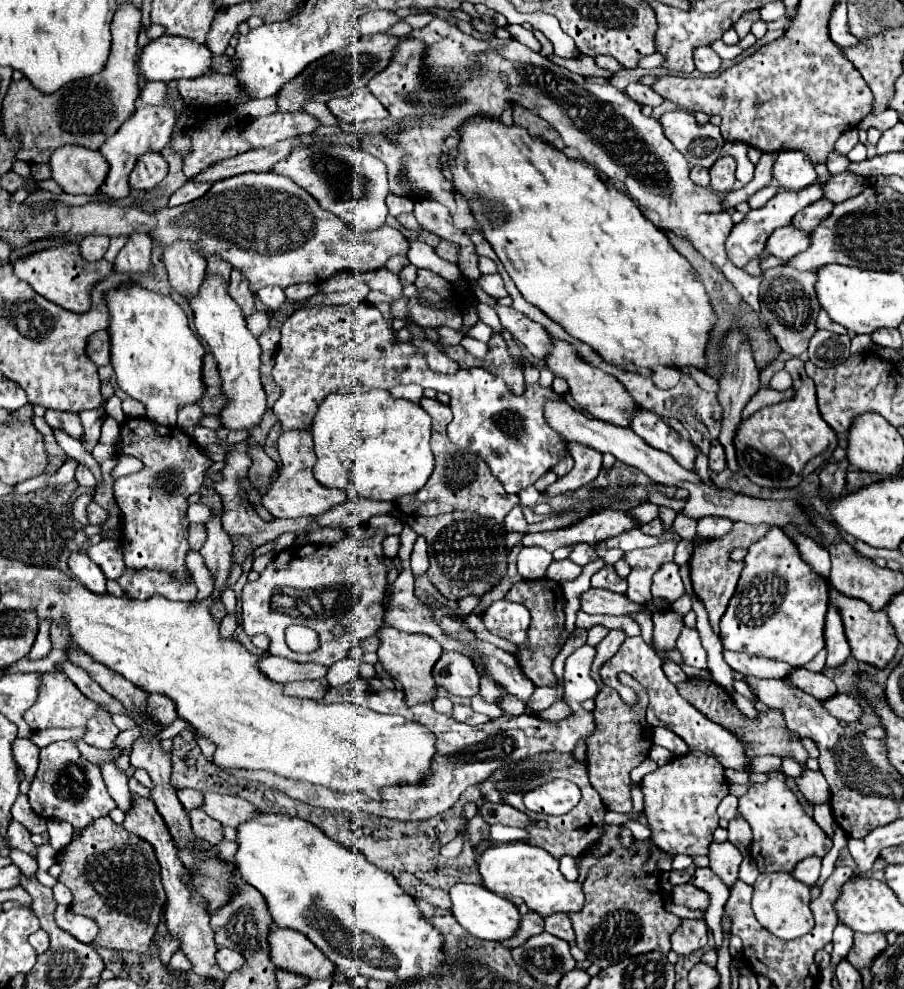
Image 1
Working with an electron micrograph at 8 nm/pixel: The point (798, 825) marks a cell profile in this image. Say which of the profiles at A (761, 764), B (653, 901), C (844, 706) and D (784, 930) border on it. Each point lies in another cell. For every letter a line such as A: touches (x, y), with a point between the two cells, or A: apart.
A: touches (772, 768)
B: apart
C: apart
D: touches (776, 872)

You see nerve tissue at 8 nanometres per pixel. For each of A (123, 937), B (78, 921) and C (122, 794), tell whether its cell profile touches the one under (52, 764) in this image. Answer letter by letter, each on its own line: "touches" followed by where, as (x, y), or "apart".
A: touches (92, 823)
B: apart
C: touches (107, 786)

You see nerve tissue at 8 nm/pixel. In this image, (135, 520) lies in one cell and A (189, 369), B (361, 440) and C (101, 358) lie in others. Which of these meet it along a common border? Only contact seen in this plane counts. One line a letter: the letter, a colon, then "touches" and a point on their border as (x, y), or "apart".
A: touches (159, 423)
B: apart
C: apart

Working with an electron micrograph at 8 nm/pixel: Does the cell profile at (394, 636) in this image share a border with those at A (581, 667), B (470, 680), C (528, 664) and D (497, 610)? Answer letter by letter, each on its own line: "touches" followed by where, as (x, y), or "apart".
A: touches (408, 701)
B: touches (431, 670)
C: apart
D: apart

